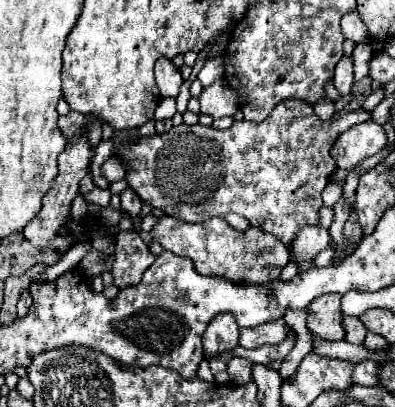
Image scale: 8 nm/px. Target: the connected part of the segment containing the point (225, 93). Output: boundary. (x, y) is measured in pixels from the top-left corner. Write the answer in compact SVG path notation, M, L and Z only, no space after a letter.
M214 82L210 86L204 88L204 92L200 94L200 110L202 114L216 118L222 116L234 116L240 100L236 90L232 90L226 82Z

